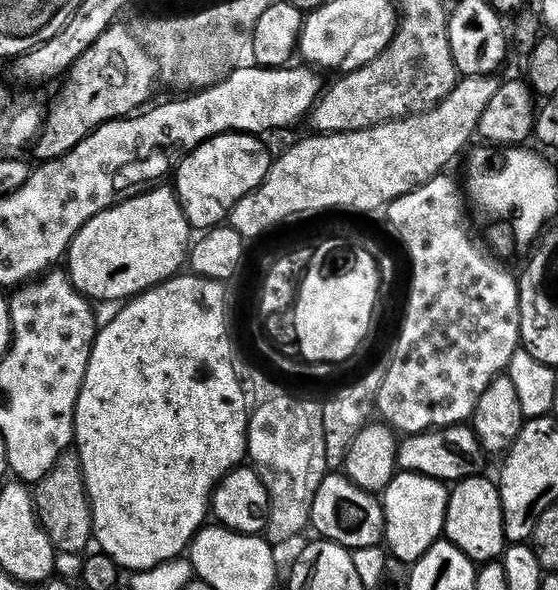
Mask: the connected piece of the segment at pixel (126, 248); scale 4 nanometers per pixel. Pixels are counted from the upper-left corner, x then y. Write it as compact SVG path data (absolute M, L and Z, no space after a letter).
M173 187L150 188L139 196L120 200L111 203L110 207L96 213L92 218L88 218L88 222L80 226L80 230L71 238L70 246L66 249L64 264L67 264L65 267L68 269L70 280L83 296L94 302L97 300L122 302L127 298L133 298L138 293L162 283L163 280L169 280L181 269L178 267L181 264L183 267L188 260L192 229L182 213L182 207Z

